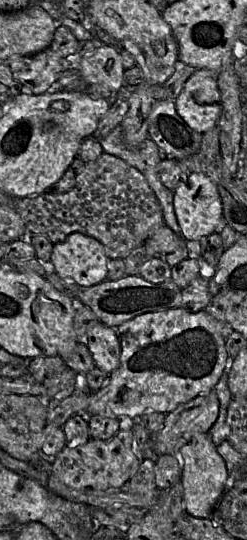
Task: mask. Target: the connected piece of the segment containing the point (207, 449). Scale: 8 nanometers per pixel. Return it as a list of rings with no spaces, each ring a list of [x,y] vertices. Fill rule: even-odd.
[[[209,433],[195,435],[179,451],[180,480],[184,488],[184,512],[196,518],[210,518],[214,508],[228,489],[228,471]]]

